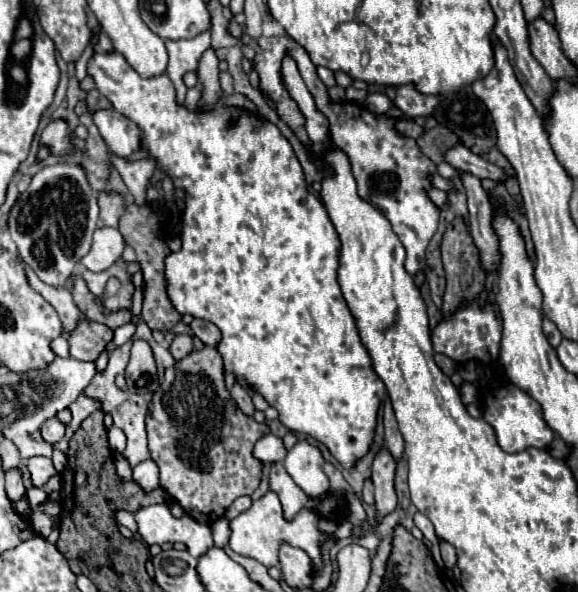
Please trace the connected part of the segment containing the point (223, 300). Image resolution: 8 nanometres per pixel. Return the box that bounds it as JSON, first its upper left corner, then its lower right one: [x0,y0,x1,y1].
[87,51,385,469]

